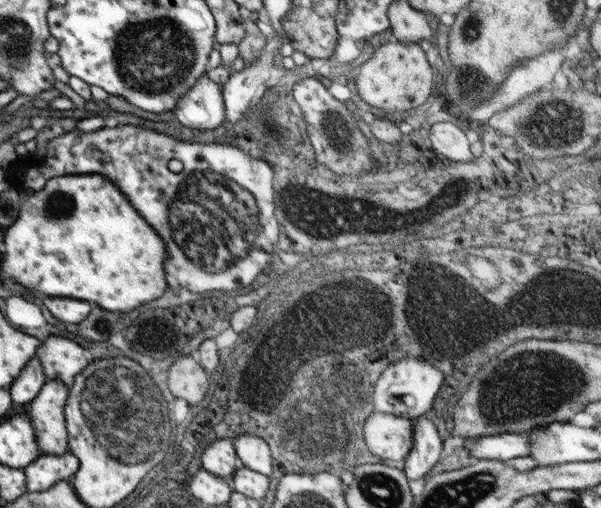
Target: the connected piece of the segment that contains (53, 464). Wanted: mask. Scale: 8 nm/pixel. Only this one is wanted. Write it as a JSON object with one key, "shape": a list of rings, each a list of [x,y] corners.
{"shape":[[[71,452],[64,455],[39,456],[23,469],[26,475],[27,491],[46,491],[54,484],[75,475],[79,469],[79,461]]]}

